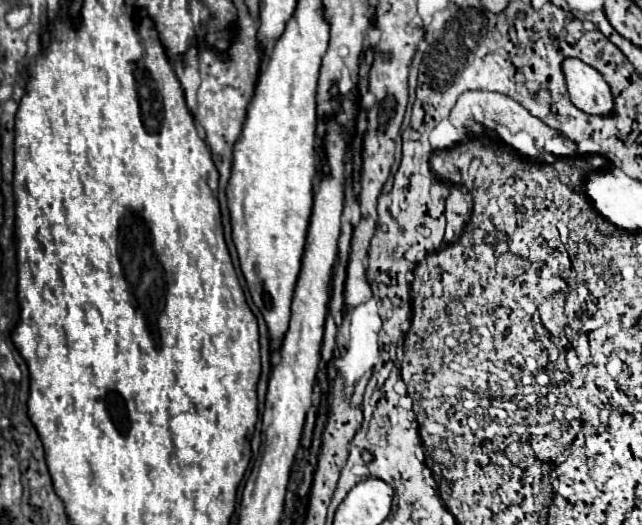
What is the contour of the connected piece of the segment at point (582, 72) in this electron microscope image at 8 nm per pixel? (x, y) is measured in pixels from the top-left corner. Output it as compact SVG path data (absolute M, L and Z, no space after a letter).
M578 58L564 60L562 70L566 76L570 100L576 108L586 114L596 114L604 118L614 114L614 96L598 70Z

